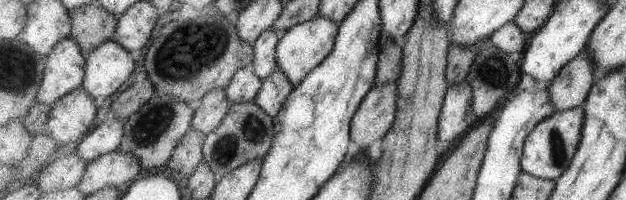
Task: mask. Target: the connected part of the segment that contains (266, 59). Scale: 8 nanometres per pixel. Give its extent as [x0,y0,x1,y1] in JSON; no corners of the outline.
[251,29,285,81]

